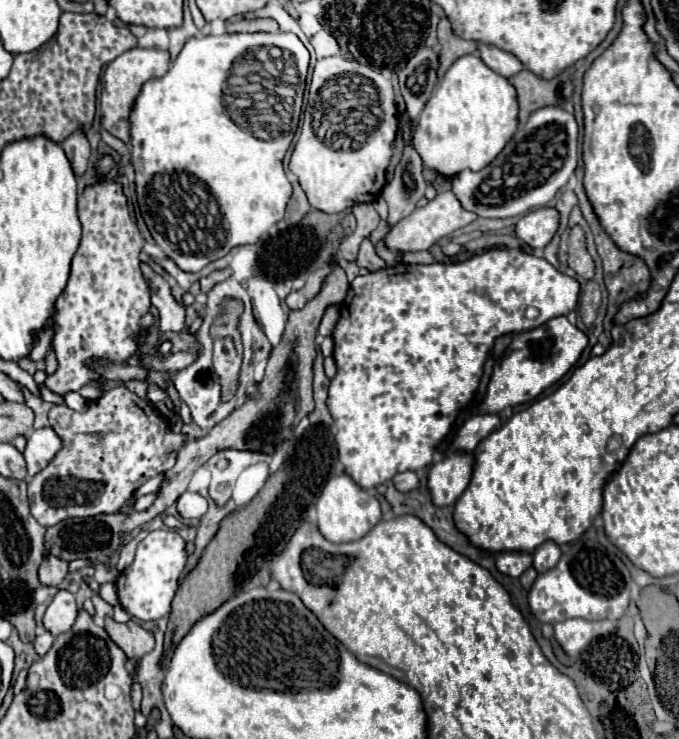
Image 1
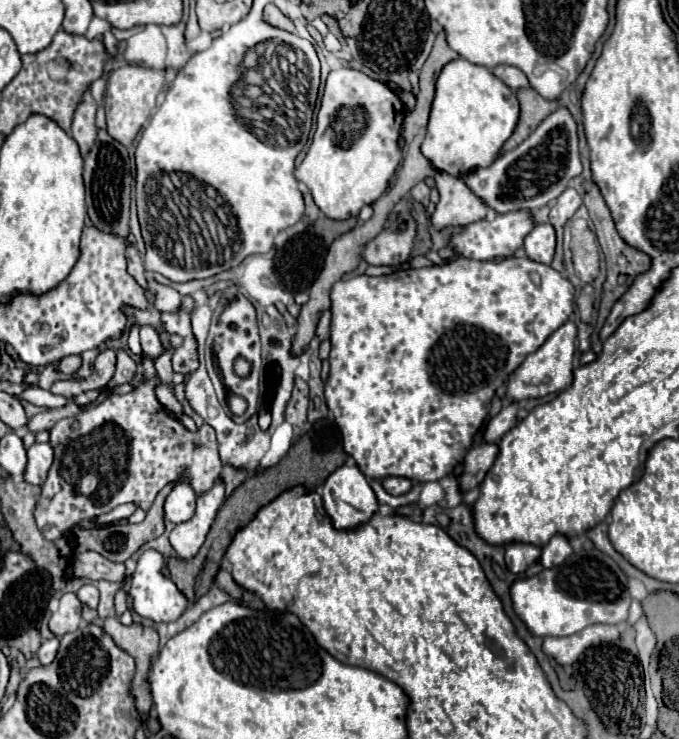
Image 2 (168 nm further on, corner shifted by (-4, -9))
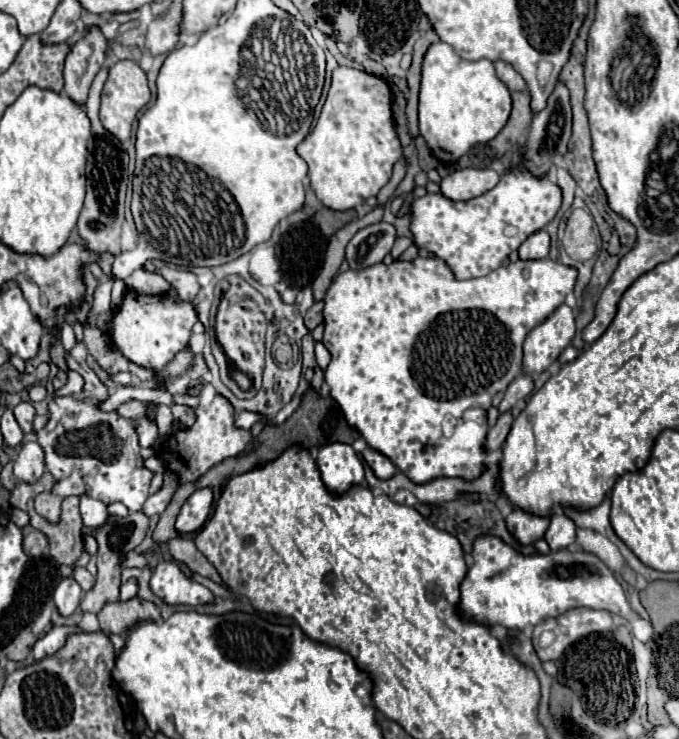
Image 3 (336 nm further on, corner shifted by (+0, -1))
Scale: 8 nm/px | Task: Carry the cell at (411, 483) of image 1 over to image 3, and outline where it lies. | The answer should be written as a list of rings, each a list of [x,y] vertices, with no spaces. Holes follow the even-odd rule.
[[[366,447],[364,453],[362,453],[362,457],[366,459],[366,463],[372,467],[372,471],[376,473],[376,477],[380,477],[380,479],[390,479],[394,475],[394,471],[396,471],[394,463],[386,455],[378,453],[372,447]]]

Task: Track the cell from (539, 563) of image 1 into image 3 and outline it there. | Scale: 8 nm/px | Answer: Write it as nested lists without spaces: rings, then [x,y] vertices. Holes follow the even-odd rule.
[[[564,513],[552,515],[550,527],[548,527],[548,531],[546,531],[544,537],[546,537],[546,541],[548,541],[548,545],[550,545],[552,551],[564,549],[564,547],[568,547],[568,545],[572,545],[576,541],[576,525]]]

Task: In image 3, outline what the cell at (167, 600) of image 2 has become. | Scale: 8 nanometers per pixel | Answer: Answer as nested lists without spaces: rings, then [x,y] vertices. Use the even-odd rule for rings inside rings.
[[[162,561],[153,569],[150,587],[168,605],[192,605],[194,607],[202,603],[214,603],[212,591],[188,579],[180,571],[179,566],[173,562]]]

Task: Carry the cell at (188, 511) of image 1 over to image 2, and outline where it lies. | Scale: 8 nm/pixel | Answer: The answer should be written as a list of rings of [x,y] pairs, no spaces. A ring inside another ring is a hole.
[[[186,475],[178,477],[178,485],[172,489],[170,497],[164,503],[164,515],[172,523],[184,523],[196,513],[196,495],[190,487]]]

